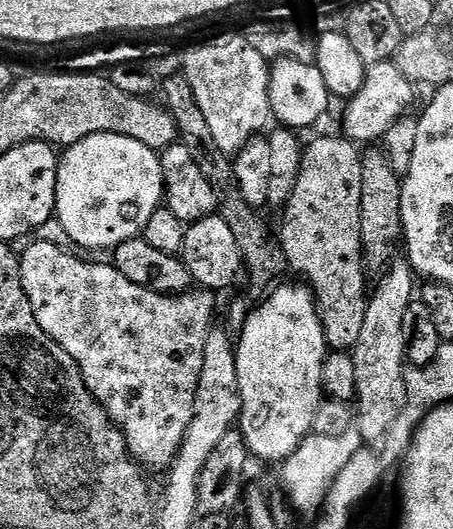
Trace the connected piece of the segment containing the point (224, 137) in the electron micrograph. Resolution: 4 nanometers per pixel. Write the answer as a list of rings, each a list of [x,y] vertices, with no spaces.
[[[229,33],[218,41],[209,41],[206,45],[197,45],[183,57],[183,76],[191,87],[191,95],[195,97],[203,119],[207,119],[207,128],[211,130],[211,139],[219,143],[225,153],[233,155],[252,137],[258,136],[261,129],[271,121],[269,112],[269,71],[270,66],[255,47],[251,47],[244,36],[236,37]]]

